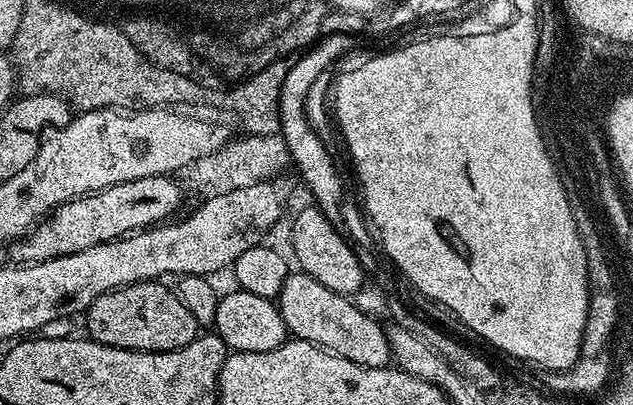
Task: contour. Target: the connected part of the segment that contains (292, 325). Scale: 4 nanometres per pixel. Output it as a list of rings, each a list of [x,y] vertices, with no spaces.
[[[301,270],[291,271],[284,282],[276,303],[284,318],[287,333],[295,340],[310,340],[327,352],[348,358],[360,366],[384,368],[391,363],[390,343],[386,328],[378,325],[366,312],[361,312],[349,296],[328,290],[316,278]]]

